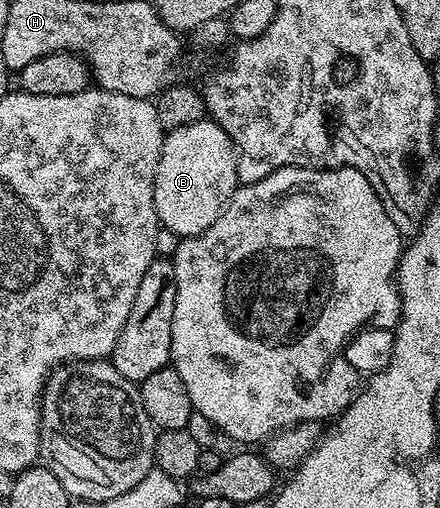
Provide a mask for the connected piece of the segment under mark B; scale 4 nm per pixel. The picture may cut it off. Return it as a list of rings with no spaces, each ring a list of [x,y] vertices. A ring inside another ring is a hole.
[[[210,117],[194,121],[194,125],[182,125],[167,132],[158,157],[158,169],[154,173],[154,209],[160,218],[161,228],[165,232],[173,231],[176,237],[201,235],[217,217],[224,212],[224,206],[231,199],[238,186],[238,169],[236,168],[236,146],[232,139]]]

